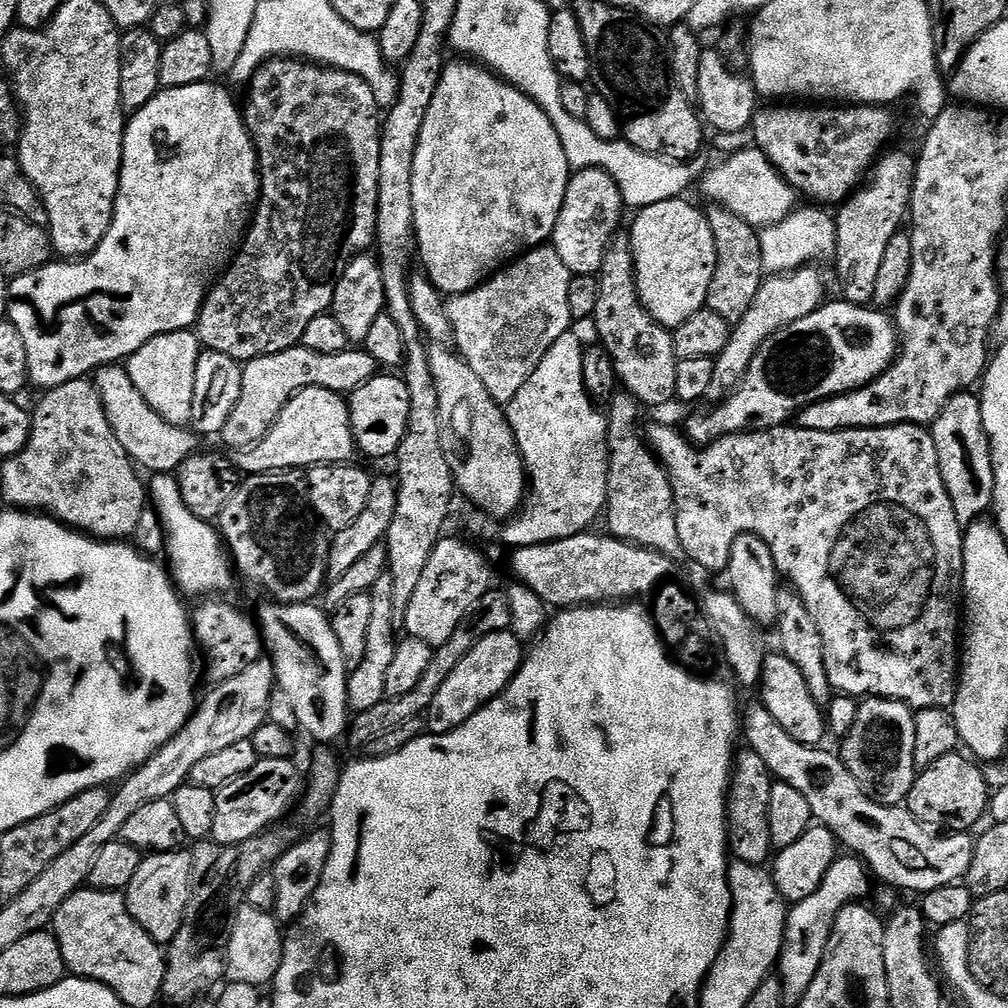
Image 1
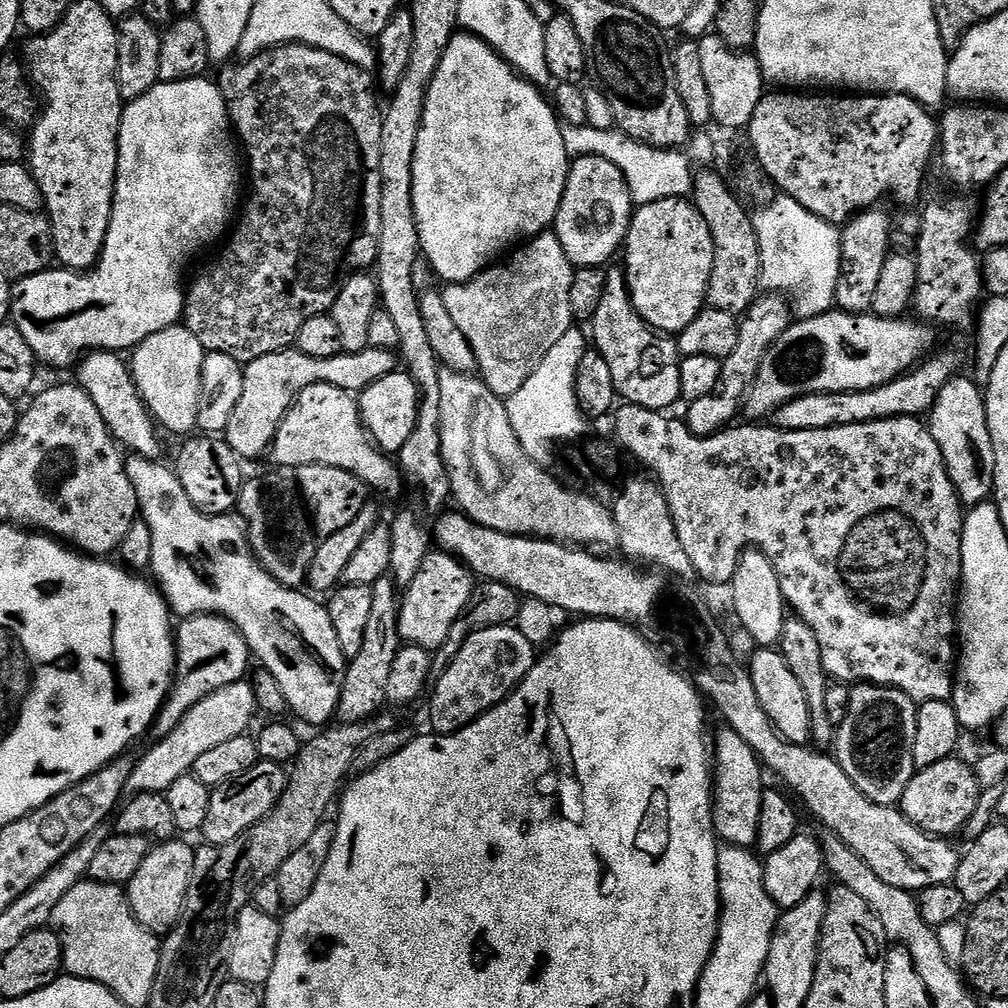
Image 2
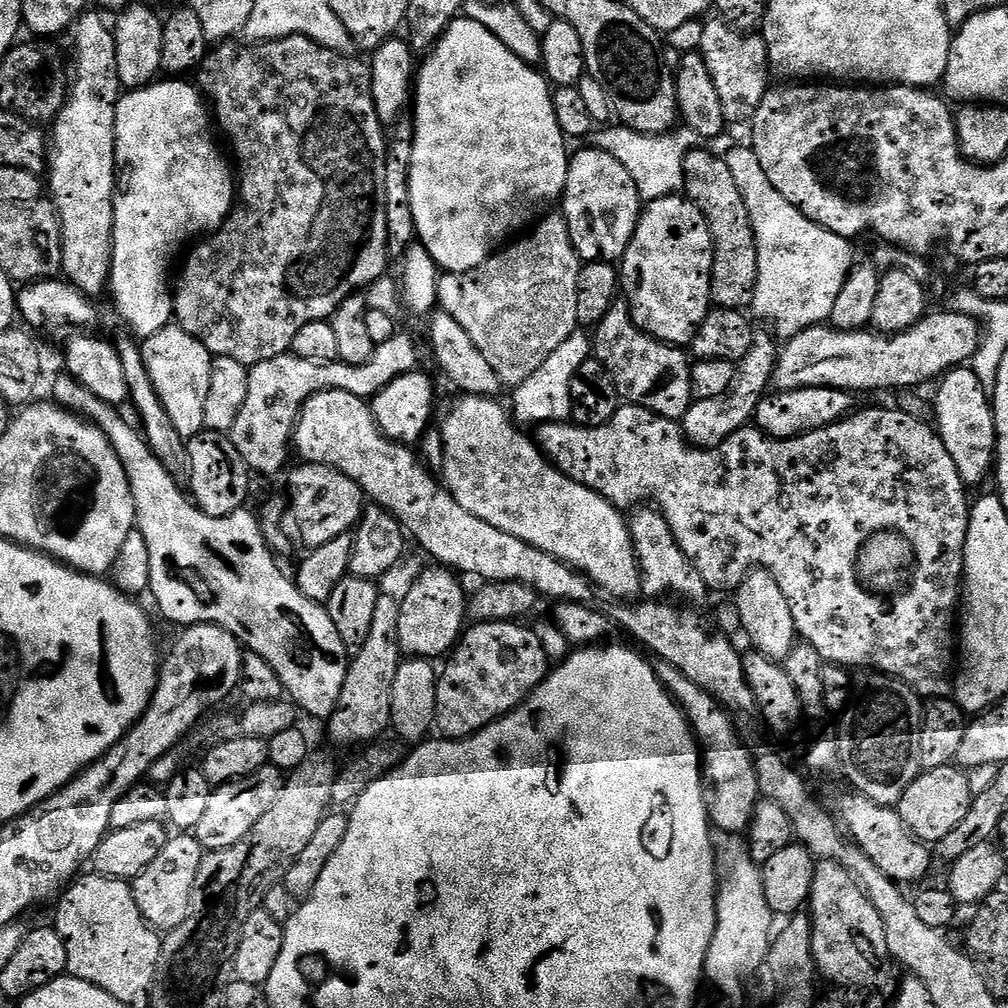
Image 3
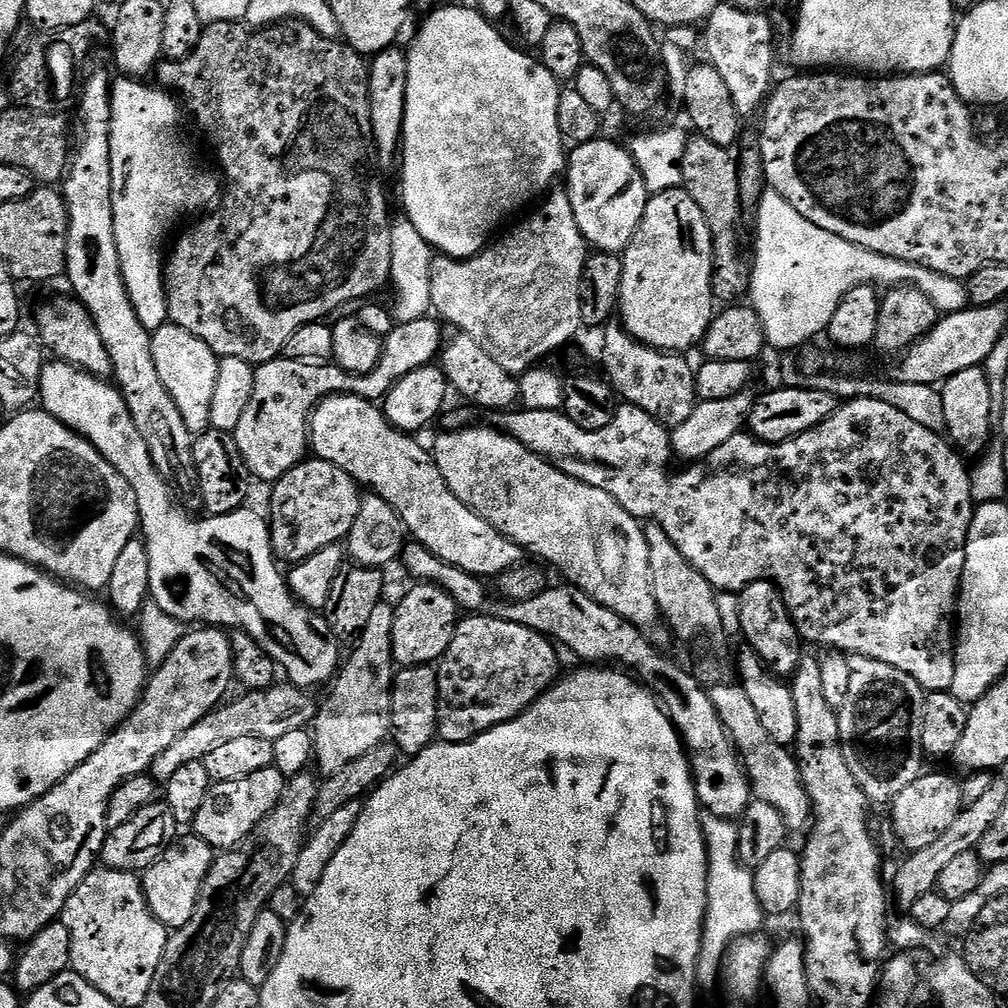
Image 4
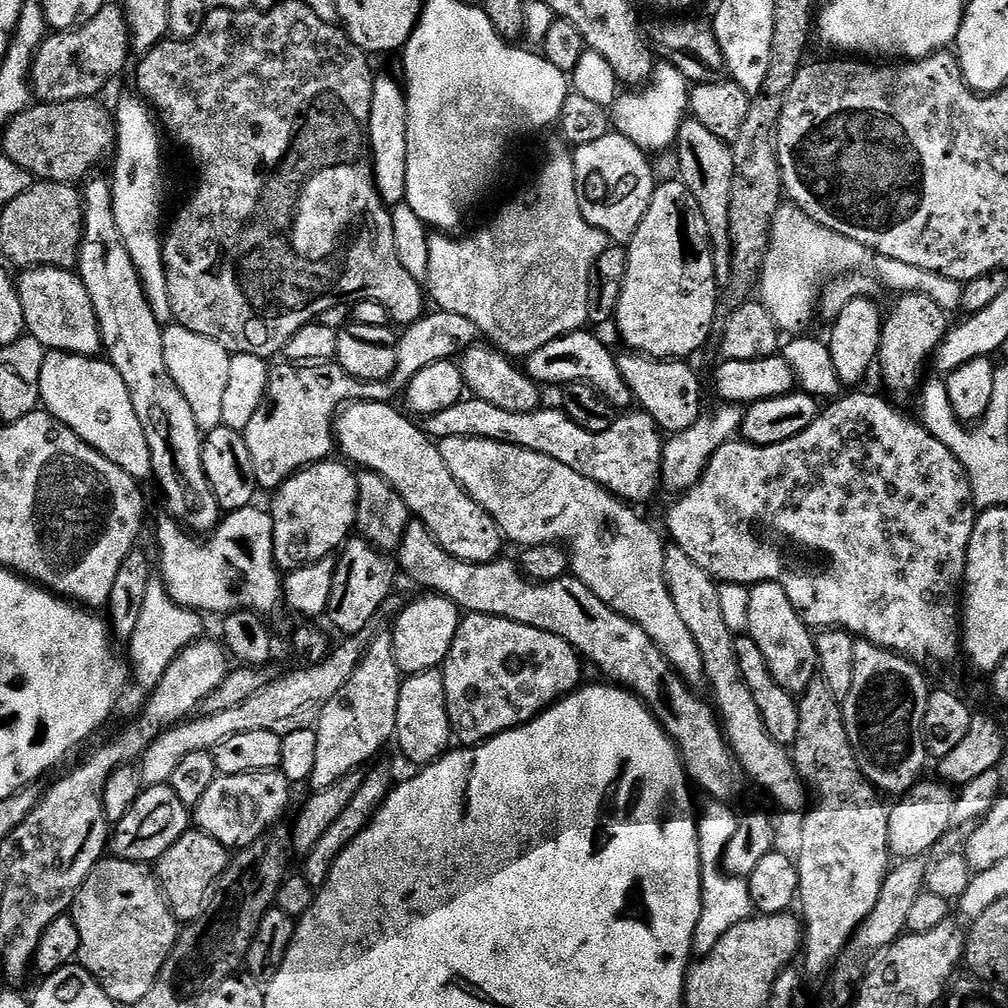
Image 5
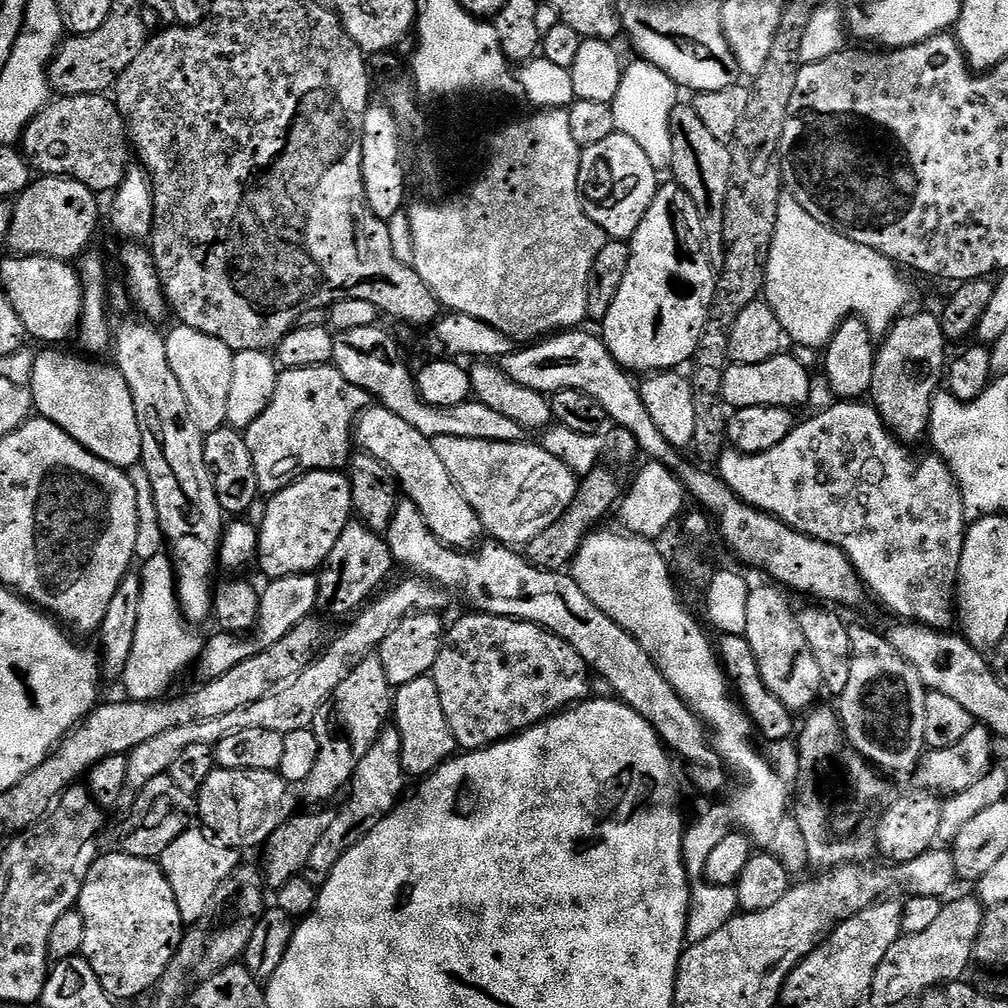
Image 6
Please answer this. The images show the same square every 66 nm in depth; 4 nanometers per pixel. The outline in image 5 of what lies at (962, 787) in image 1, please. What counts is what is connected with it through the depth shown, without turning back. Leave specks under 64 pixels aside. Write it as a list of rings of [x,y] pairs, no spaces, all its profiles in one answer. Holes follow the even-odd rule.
[[[918,782],[899,797],[896,805],[888,808],[888,850],[900,860],[927,857],[940,839],[953,827],[952,815],[956,796],[947,783],[924,784]]]

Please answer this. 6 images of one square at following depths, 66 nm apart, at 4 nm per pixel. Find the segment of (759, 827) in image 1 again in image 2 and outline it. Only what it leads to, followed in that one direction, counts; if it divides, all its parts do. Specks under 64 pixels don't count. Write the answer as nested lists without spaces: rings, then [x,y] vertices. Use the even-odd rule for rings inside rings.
[[[720,726],[714,736],[714,803],[712,805],[712,829],[724,844],[739,848],[756,848],[758,826],[762,818],[762,798],[765,769],[760,759],[750,750],[750,745],[742,742],[742,737],[734,734],[727,726]]]

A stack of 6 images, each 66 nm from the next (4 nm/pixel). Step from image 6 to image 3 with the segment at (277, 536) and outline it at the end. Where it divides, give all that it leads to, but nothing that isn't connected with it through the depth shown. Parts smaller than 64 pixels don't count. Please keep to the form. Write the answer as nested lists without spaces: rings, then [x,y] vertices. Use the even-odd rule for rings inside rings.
[[[297,463],[297,468],[288,476],[288,496],[290,512],[296,516],[296,524],[300,527],[300,540],[305,549],[326,546],[326,542],[334,542],[334,538],[349,535],[360,522],[366,507],[364,491],[346,474],[321,464]]]

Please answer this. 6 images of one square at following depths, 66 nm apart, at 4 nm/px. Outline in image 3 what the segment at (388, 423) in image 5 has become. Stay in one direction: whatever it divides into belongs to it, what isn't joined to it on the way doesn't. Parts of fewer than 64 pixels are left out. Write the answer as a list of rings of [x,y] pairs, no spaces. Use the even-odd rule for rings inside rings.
[[[328,388],[324,392],[314,394],[306,403],[304,403],[304,409],[300,412],[300,417],[296,423],[296,432],[292,436],[292,443],[294,445],[295,455],[300,455],[299,459],[305,464],[321,464],[322,466],[330,466],[334,470],[338,470],[342,474],[346,474],[346,478],[350,478],[354,483],[364,491],[365,497],[371,503],[377,504],[380,508],[384,508],[389,512],[393,518],[398,521],[399,524],[404,528],[405,533],[409,537],[412,536],[433,556],[437,565],[443,566],[449,570],[455,570],[457,573],[463,574],[465,577],[468,576],[481,576],[479,579],[484,582],[491,582],[494,580],[513,580],[519,584],[528,584],[536,591],[541,597],[549,596],[552,602],[571,602],[573,604],[586,604],[589,603],[593,598],[592,592],[594,593],[594,585],[591,580],[582,572],[576,571],[575,568],[571,568],[569,564],[563,564],[558,558],[554,558],[550,554],[546,554],[542,550],[538,550],[534,546],[524,544],[518,538],[514,538],[514,534],[506,534],[502,530],[494,530],[494,526],[490,526],[490,522],[482,522],[482,518],[474,518],[474,514],[470,514],[470,510],[462,510],[462,506],[458,506],[458,502],[453,498],[452,493],[448,491],[447,487],[439,479],[436,480],[431,471],[426,467],[423,459],[409,445],[397,444],[395,440],[392,440],[385,434],[384,431],[378,426],[378,422],[374,418],[372,413],[372,405],[363,396],[355,396],[350,394],[346,390],[334,390]]]

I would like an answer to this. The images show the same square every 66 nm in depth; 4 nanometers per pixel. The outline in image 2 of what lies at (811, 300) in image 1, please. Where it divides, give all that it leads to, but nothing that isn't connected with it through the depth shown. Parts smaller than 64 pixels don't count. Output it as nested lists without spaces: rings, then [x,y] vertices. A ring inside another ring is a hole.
[[[779,294],[761,295],[744,313],[740,320],[738,346],[734,348],[734,354],[726,357],[720,365],[720,384],[710,394],[706,394],[706,398],[698,398],[698,402],[687,405],[686,423],[693,436],[712,436],[716,432],[723,432],[735,421],[732,419],[736,415],[741,415],[747,398],[752,393],[764,355],[793,320],[789,301]]]

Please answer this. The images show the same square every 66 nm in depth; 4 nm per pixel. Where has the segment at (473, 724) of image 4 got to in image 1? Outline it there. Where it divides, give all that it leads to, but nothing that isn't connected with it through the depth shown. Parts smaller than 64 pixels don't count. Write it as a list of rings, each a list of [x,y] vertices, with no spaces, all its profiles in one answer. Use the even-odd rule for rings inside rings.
[[[511,630],[486,634],[486,638],[479,640],[474,650],[470,650],[470,654],[466,654],[466,658],[462,658],[462,662],[454,666],[450,678],[446,678],[442,686],[438,686],[438,694],[434,694],[434,702],[430,702],[426,713],[427,731],[433,736],[450,734],[458,730],[462,722],[478,714],[482,706],[486,706],[494,698],[503,696],[514,674],[518,674],[518,670],[524,665],[525,655],[525,645]]]

